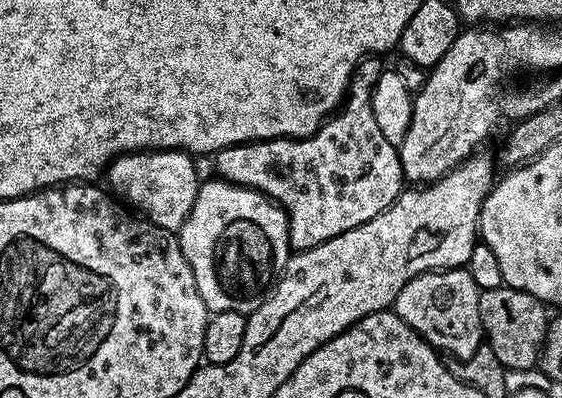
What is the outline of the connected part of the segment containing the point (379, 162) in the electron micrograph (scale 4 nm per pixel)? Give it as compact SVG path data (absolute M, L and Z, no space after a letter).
M378 56L358 61L340 109L316 133L306 138L241 142L213 155L219 179L258 190L285 210L291 251L324 244L324 240L372 220L372 216L387 210L404 189L398 147L380 132L372 113L372 92L384 69L382 61Z

